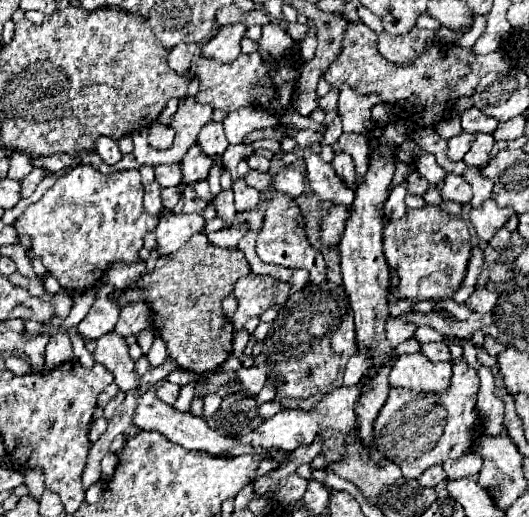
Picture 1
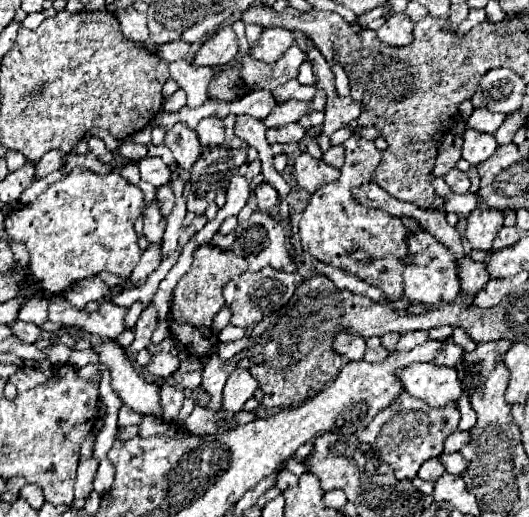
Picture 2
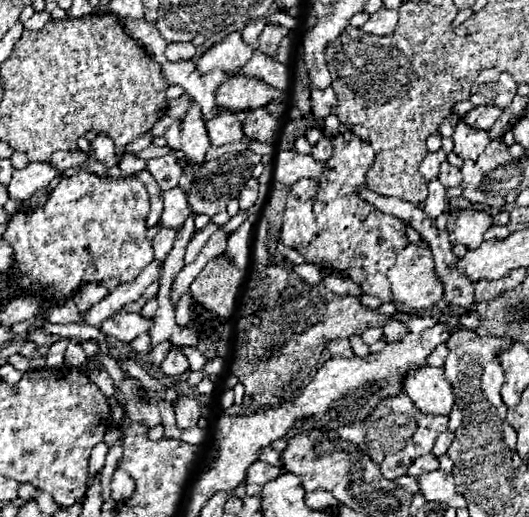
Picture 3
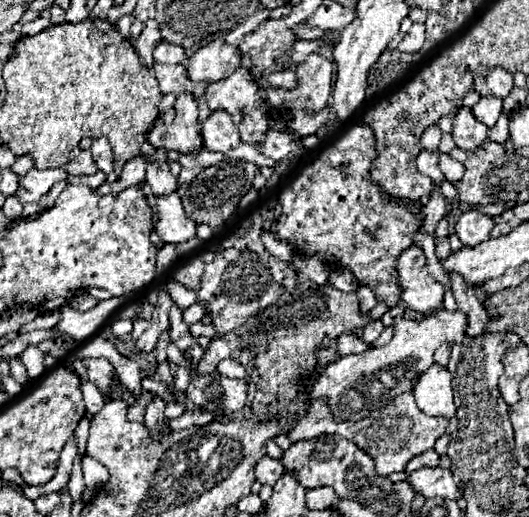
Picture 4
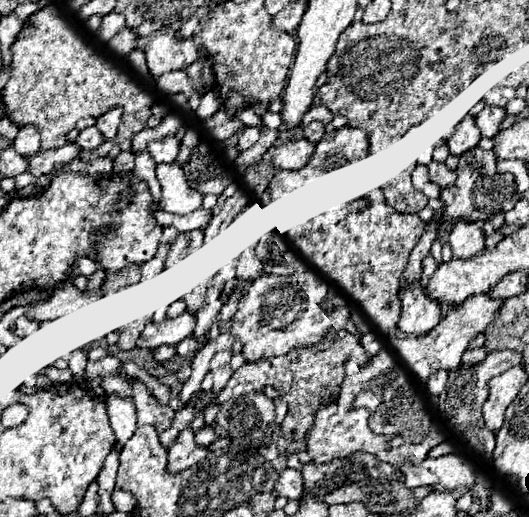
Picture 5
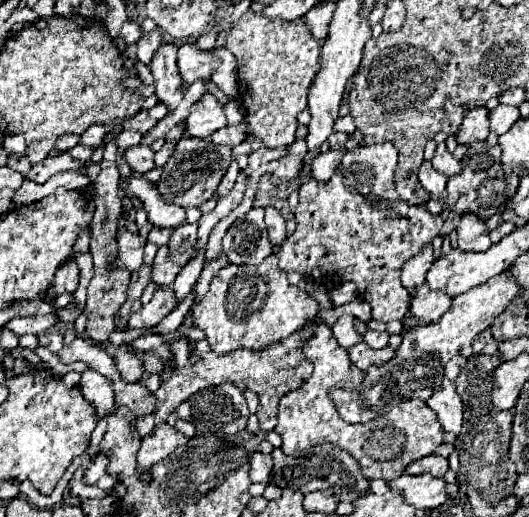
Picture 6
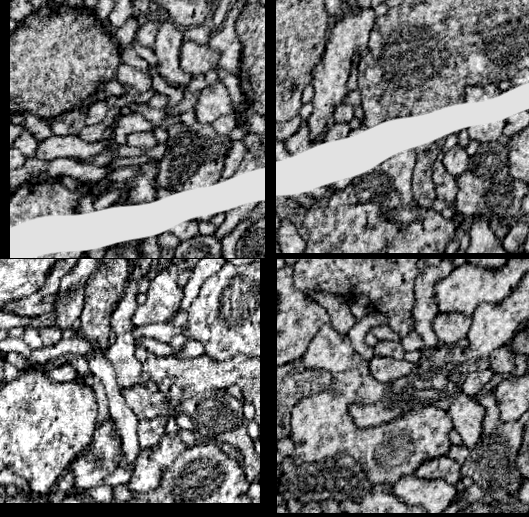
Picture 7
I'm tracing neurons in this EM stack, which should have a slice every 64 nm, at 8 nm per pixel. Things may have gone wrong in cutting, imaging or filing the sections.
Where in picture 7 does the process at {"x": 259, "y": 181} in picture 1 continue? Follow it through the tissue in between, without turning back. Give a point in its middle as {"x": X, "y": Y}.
{"x": 292, "y": 245}

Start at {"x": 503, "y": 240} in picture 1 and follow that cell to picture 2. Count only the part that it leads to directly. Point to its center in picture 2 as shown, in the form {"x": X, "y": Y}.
{"x": 507, "y": 237}

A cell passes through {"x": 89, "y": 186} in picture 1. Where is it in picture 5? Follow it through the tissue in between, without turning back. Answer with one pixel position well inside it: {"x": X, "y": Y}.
{"x": 33, "y": 243}

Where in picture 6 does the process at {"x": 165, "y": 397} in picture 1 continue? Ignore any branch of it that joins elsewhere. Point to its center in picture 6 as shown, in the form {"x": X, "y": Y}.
{"x": 164, "y": 441}

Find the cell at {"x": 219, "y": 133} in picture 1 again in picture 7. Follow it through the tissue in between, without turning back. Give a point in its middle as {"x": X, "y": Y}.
{"x": 213, "y": 103}

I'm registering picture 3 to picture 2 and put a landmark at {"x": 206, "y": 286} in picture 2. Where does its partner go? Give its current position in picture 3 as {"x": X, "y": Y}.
{"x": 221, "y": 290}

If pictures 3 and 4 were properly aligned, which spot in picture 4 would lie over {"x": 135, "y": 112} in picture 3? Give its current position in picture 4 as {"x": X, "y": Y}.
{"x": 134, "y": 119}

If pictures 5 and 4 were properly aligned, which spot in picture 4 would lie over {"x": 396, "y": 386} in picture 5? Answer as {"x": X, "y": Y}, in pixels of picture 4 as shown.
{"x": 374, "y": 392}

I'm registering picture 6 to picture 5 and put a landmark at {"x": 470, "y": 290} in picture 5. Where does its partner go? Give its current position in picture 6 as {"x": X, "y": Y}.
{"x": 478, "y": 281}

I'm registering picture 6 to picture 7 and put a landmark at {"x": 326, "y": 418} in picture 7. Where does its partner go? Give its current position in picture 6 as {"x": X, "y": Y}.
{"x": 310, "y": 409}

